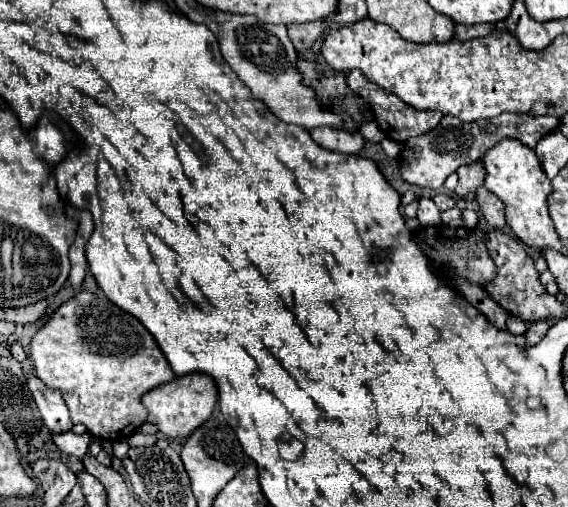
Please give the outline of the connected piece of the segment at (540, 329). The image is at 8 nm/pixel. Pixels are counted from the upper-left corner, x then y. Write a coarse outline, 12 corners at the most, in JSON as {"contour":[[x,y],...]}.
{"contour":[[547,321],[531,323],[525,333],[527,347],[537,345],[549,329]]}

